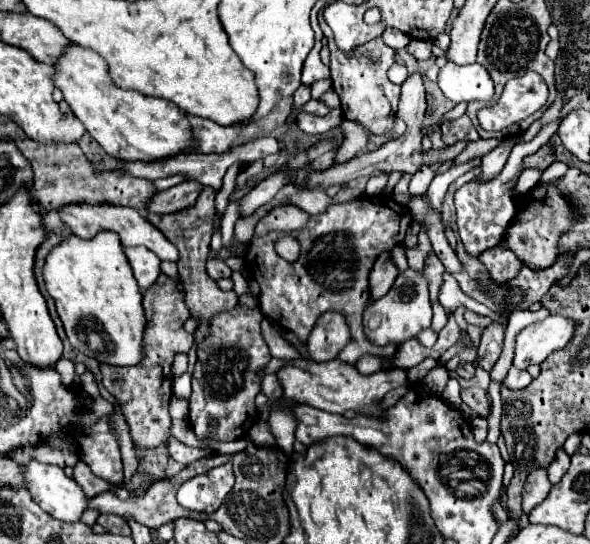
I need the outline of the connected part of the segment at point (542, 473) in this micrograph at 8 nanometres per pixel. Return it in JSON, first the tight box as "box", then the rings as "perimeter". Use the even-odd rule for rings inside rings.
{"box":[523,466,551,514],"perimeter":[[[537,466],[533,472],[527,476],[525,488],[523,488],[523,512],[529,514],[549,492],[551,482],[547,478],[547,468]]]}

